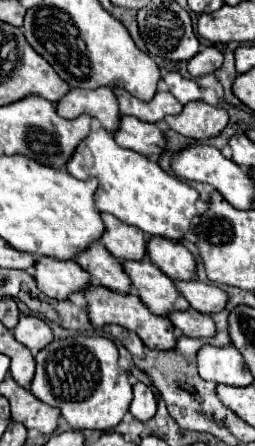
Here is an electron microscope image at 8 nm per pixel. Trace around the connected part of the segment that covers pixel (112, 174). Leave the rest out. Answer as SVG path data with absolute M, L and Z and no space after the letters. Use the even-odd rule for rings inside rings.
M104 128L90 132L76 146L72 158L66 164L66 170L80 180L96 176L100 182L96 190L96 208L100 212L114 214L124 224L170 240L180 240L184 232L192 230L192 218L198 214L194 206L198 192L180 178L166 174L156 162L150 162L146 156L140 156L128 148L120 148L114 142L112 134L104 132Z

